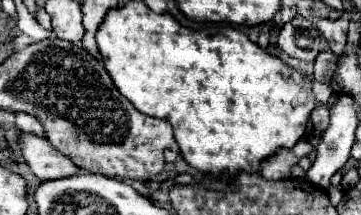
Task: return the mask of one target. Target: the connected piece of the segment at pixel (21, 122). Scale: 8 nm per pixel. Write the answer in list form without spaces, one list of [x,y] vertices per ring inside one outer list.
[[[16,113],[16,125],[20,131],[30,131],[44,137],[44,127],[36,121],[36,117],[30,117],[30,113]]]

